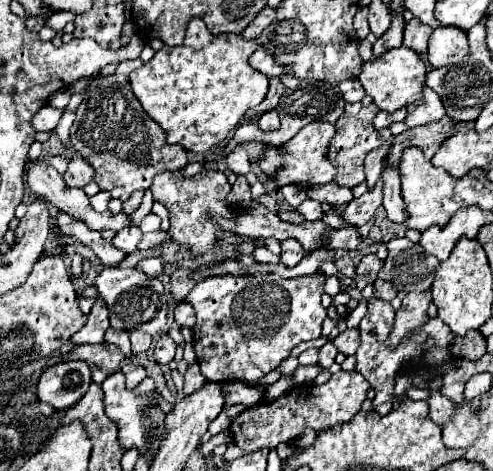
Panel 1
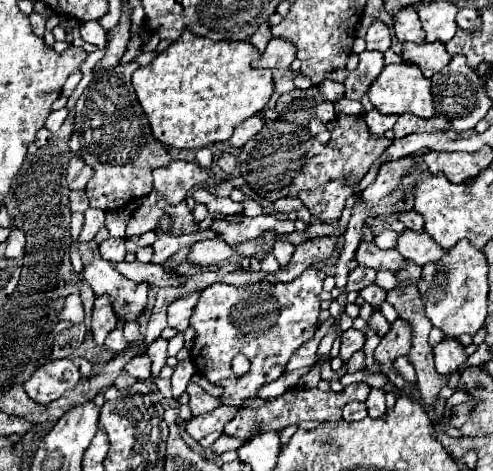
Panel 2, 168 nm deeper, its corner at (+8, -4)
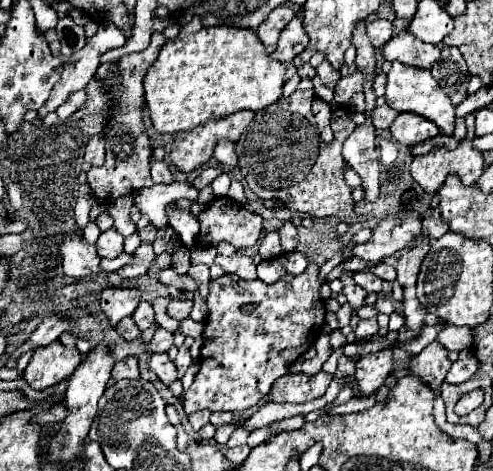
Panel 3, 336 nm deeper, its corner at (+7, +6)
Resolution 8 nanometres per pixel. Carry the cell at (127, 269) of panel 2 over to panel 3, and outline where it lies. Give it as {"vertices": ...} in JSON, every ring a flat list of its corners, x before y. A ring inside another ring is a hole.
{"vertices":[[191,265,189,269,189,277,193,277,199,285,199,293,203,301,209,294,209,281,211,281,211,275,209,275,209,267,207,265]]}

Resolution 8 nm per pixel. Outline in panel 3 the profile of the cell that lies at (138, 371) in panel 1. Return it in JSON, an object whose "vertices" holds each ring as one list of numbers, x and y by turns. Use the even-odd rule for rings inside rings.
{"vertices":[[129,355,121,361,115,363,113,367,113,379,139,379,139,367,137,367,137,357]]}

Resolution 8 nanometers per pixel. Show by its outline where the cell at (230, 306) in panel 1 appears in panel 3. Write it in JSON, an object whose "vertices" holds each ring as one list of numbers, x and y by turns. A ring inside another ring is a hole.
{"vertices":[[309,263,307,271,301,275,285,275,281,281,273,285,265,285,261,281,255,283,259,295,243,297,239,291,237,275,223,275,209,283,207,307,209,315,205,319,203,331,203,347,201,347,201,369,193,381,193,385,183,395,183,409,187,415,209,409,209,411,231,411,241,413,253,405,257,405,273,387,273,383,283,377,291,363,295,363,317,339,319,331,325,323,325,303,319,297,319,267]]}

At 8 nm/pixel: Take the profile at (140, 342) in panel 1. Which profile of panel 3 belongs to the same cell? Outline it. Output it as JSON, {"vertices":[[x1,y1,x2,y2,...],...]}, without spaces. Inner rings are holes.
{"vertices":[[141,301,139,307,137,307,137,311,133,313,133,319,135,319,137,327,141,327,141,331,153,327,153,325,155,325,155,311,153,311,153,305,147,303,147,301]]}

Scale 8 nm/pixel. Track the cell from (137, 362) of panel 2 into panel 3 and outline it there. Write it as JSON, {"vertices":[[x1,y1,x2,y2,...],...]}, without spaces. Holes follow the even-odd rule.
{"vertices":[[153,353,149,359,149,369,157,373,157,377,165,383,171,385,173,381,177,381,177,369,173,365,173,361,167,357,167,353]]}

